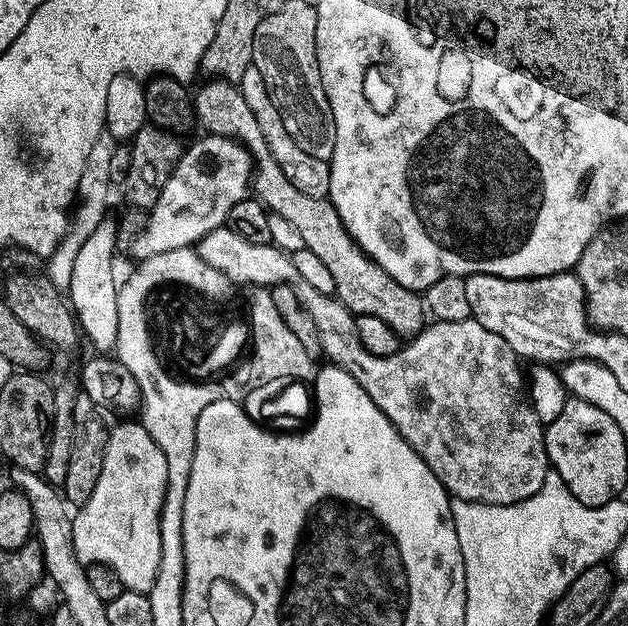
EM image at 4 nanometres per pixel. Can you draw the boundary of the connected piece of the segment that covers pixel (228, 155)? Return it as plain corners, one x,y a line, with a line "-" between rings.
205,135
202,138
182,152
159,199
148,210
145,232
137,236
137,242
131,247
137,259
196,246
208,233
228,222
235,203
250,196
255,162
249,150
232,137

